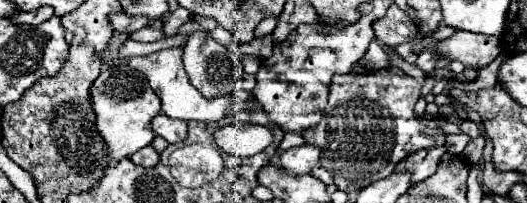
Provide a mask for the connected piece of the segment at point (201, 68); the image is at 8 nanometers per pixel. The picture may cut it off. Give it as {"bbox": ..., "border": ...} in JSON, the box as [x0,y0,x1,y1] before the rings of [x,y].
{"bbox":[183,31,243,97],"border":[[[197,31],[189,37],[183,49],[183,67],[185,67],[185,73],[189,75],[189,83],[195,85],[195,89],[199,89],[203,97],[219,97],[219,95],[233,93],[235,83],[243,75],[241,59],[221,43],[213,41],[205,31]]]}

